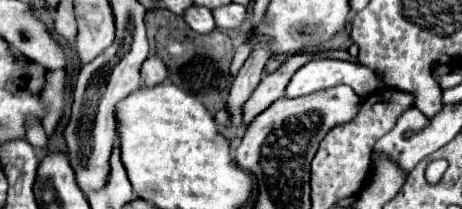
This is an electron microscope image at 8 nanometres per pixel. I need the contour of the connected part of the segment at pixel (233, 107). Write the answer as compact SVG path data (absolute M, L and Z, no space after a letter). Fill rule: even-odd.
M267 37L259 39L259 45L251 51L249 59L245 61L245 65L241 67L231 93L229 93L229 101L227 101L227 111L229 111L229 125L221 125L219 133L227 139L227 141L235 141L237 133L243 125L243 105L247 103L247 97L251 97L251 93L255 91L255 87L261 81L261 73L263 67L267 63L267 59L271 57L271 53L267 53Z

